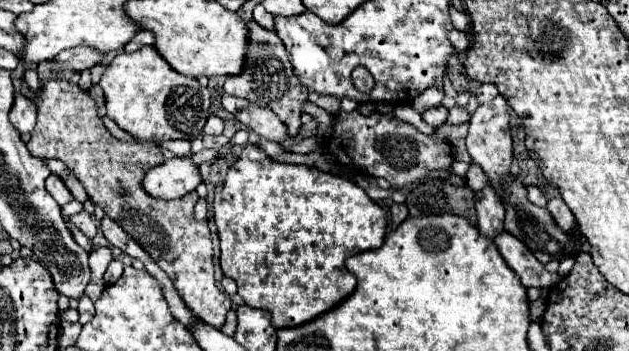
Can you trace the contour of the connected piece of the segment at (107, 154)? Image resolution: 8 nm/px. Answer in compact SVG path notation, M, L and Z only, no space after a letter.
M51 78L43 84L39 98L35 98L29 91L28 86L23 80L22 94L33 100L37 104L37 126L31 132L31 140L27 142L29 152L35 158L47 160L47 158L57 158L63 160L67 164L67 168L79 178L79 182L83 184L89 200L93 200L97 206L101 206L105 210L105 214L109 218L113 218L137 244L141 244L143 250L147 250L151 254L151 258L155 258L155 262L169 274L169 278L175 282L177 292L181 294L183 302L195 312L195 316L199 316L201 320L205 320L207 324L221 328L225 322L225 314L231 308L231 300L225 292L221 292L215 284L213 278L213 248L211 248L211 232L207 228L205 222L195 222L193 220L193 206L199 200L197 192L190 192L179 198L179 200L157 200L153 196L149 196L143 188L143 178L147 174L149 168L165 162L165 156L161 154L161 148L157 144L151 142L123 142L117 140L103 124L103 120L97 114L97 106L95 102L87 96L85 90L81 90L77 84L69 82L69 80L61 80L61 78Z

